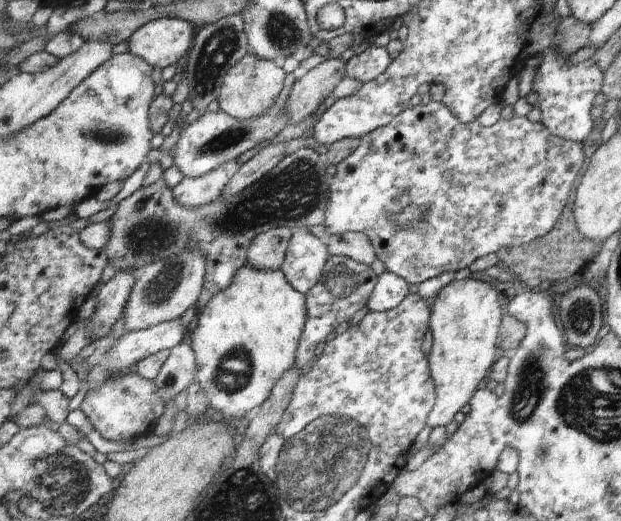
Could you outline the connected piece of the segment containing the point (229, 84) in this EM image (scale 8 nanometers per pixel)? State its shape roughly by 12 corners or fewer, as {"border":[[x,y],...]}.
{"border":[[248,52],[225,77],[220,109],[262,116],[284,89],[277,61]]}

